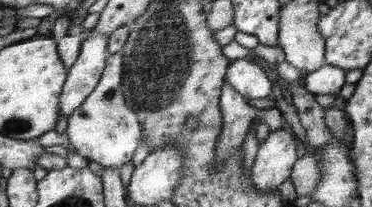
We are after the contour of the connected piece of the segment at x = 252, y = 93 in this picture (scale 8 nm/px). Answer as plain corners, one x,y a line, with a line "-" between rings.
245,58
233,61
227,77
228,79
225,81
248,100
265,98
272,94
272,84
265,71
258,64

